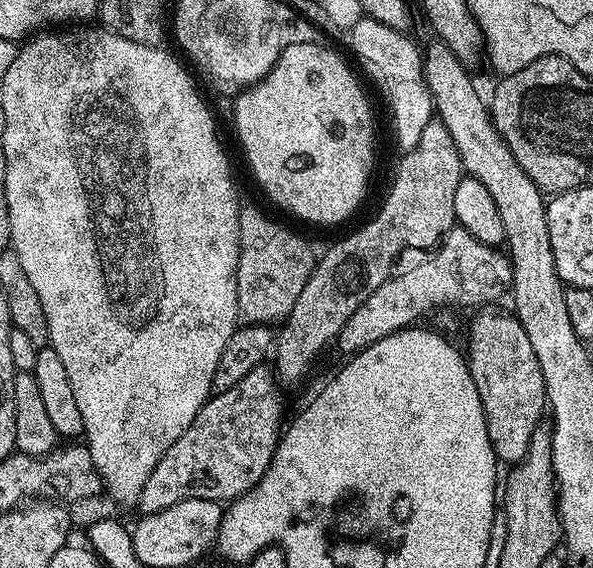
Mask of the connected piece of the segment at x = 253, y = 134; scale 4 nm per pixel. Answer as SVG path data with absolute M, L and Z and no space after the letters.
M299 44L286 46L278 58L278 62L261 80L251 86L245 87L241 96L235 97L236 123L234 131L244 147L244 156L248 159L248 168L252 171L254 179L260 183L260 188L280 208L285 208L292 216L300 220L309 220L312 224L340 224L348 220L356 212L356 207L364 200L368 192L368 179L372 176L372 108L368 105L368 96L360 85L358 77L352 73L352 68L335 52L323 44Z

